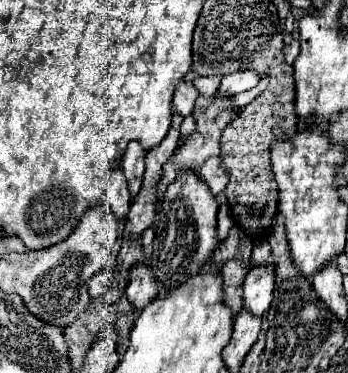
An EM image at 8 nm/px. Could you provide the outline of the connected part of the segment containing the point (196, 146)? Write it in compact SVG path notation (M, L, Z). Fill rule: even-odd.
M212 95L212 97L198 97L196 103L194 103L192 117L196 121L196 129L188 137L182 139L182 143L178 145L178 149L174 149L172 157L162 167L162 177L160 177L158 187L156 187L156 193L158 193L156 213L160 213L160 209L162 209L162 199L164 199L166 187L170 183L174 183L174 179L178 177L178 173L184 171L184 169L192 169L208 185L208 189L214 195L218 195L226 187L226 183L228 183L228 177L226 177L224 169L218 163L218 155L220 155L220 135L222 135L224 127L236 117L236 109L232 107L232 103L230 103L228 97L216 97L216 95Z

